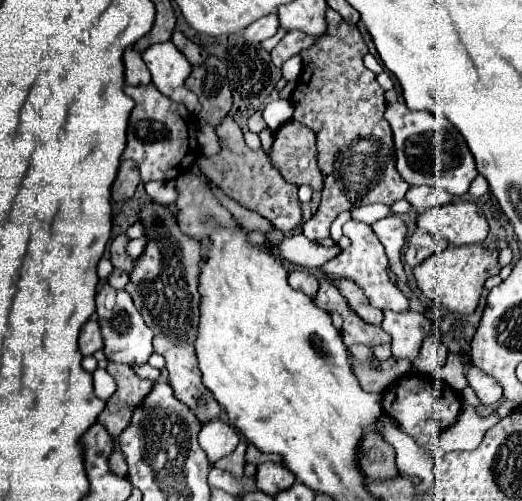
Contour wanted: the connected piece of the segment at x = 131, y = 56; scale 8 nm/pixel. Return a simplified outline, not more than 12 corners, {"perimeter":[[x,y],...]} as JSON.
{"perimeter":[[126,49],[122,59],[128,85],[148,85],[150,71],[140,53]]}

